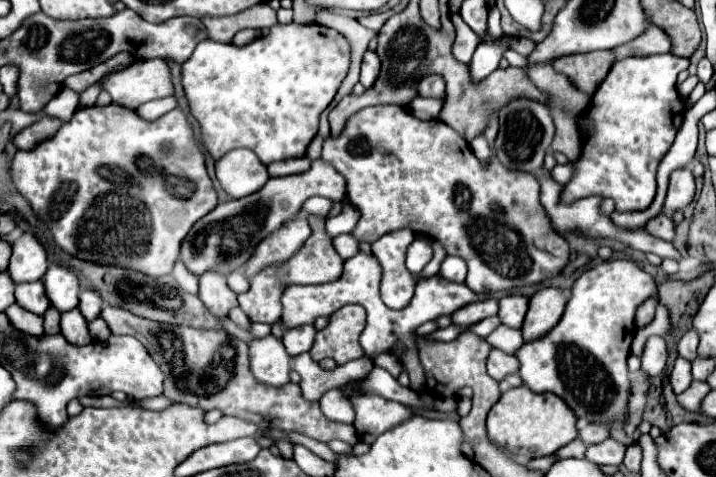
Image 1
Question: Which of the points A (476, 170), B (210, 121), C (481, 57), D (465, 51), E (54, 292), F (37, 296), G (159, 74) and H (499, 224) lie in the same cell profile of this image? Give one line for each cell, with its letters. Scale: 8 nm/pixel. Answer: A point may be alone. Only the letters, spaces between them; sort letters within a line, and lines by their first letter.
A H
B
C
D
E
F
G

